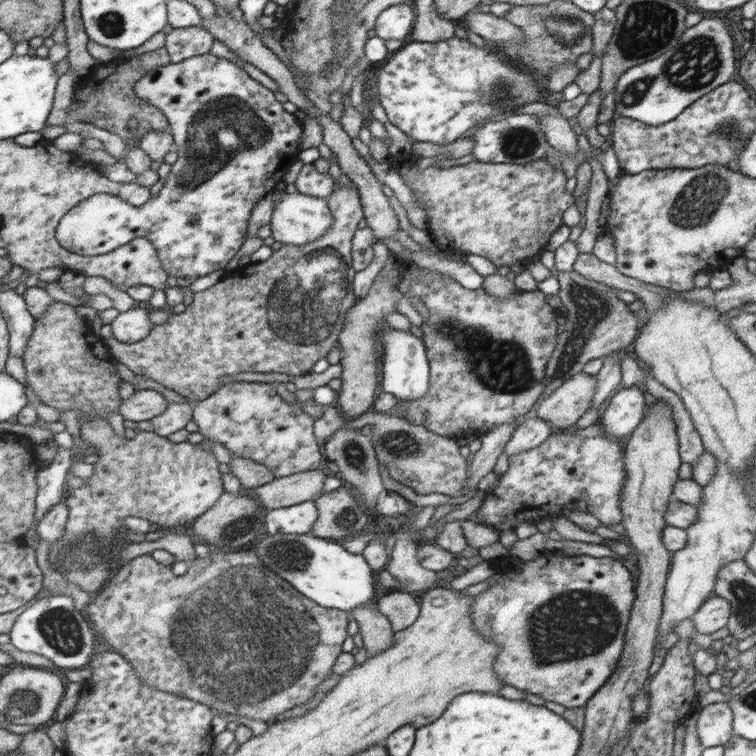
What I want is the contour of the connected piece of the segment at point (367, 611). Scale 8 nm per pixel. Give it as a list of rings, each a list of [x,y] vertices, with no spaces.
[[[361,606],[350,614],[358,625],[362,636],[362,646],[365,656],[375,656],[375,653],[385,650],[393,641],[393,632],[387,618],[383,617],[374,606]]]

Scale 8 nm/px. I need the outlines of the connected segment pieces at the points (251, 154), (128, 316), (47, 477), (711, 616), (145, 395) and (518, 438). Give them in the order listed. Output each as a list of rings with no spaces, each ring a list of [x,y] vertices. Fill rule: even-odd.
[[[207,53],[196,57],[191,57],[184,62],[170,63],[165,67],[155,68],[150,73],[146,74],[141,81],[134,84],[134,91],[139,99],[149,102],[151,105],[157,106],[168,118],[171,126],[171,132],[174,135],[174,140],[178,148],[178,158],[170,169],[170,174],[163,183],[162,189],[158,195],[152,198],[147,205],[135,207],[128,204],[125,200],[118,198],[114,194],[101,193],[87,198],[78,206],[75,206],[60,222],[56,237],[60,239],[60,243],[67,248],[80,255],[99,256],[107,254],[115,249],[121,248],[123,245],[132,244],[141,239],[149,239],[157,248],[161,262],[165,270],[171,276],[176,278],[201,278],[207,276],[215,270],[223,270],[243,248],[245,238],[247,238],[247,230],[249,230],[249,218],[251,218],[251,210],[265,194],[273,192],[277,189],[277,185],[281,181],[288,178],[288,171],[294,161],[299,160],[300,146],[299,138],[301,138],[302,124],[298,120],[295,113],[287,112],[283,108],[283,104],[275,98],[273,90],[265,88],[261,82],[257,82],[255,78],[251,78],[243,68],[239,68],[237,64],[229,62],[225,58],[218,58],[213,54]]]
[[[134,308],[120,313],[111,323],[112,334],[124,344],[134,344],[149,336],[154,322],[149,311],[143,308]]]
[[[69,462],[51,463],[49,467],[41,469],[37,475],[39,484],[37,496],[37,524],[43,519],[51,507],[65,500],[65,489],[67,485],[67,474],[71,465]]]
[[[712,597],[705,600],[691,620],[699,634],[713,634],[726,626],[730,616],[730,605],[725,598]]]
[[[137,389],[131,398],[121,403],[120,414],[127,420],[141,423],[161,415],[169,407],[163,394],[152,389]]]
[[[536,417],[524,418],[511,433],[511,438],[503,447],[502,452],[508,457],[515,456],[519,452],[539,446],[552,432],[553,430],[549,428],[549,424],[545,420]]]

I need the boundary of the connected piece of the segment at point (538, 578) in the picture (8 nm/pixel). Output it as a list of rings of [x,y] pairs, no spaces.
[[[545,551],[544,556],[530,562],[504,558],[492,561],[492,564],[495,572],[499,572],[499,578],[495,584],[475,595],[469,617],[477,634],[483,634],[499,646],[495,664],[497,678],[501,678],[503,684],[507,682],[513,688],[525,690],[525,693],[545,696],[545,699],[553,700],[564,708],[583,707],[609,679],[621,656],[625,642],[623,634],[633,602],[629,570],[617,559],[551,551]]]

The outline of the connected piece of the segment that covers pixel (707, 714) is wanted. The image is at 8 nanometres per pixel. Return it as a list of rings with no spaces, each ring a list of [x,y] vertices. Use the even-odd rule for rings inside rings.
[[[726,702],[699,708],[695,725],[702,748],[724,745],[732,735],[732,709]]]

